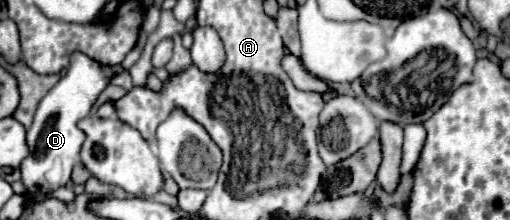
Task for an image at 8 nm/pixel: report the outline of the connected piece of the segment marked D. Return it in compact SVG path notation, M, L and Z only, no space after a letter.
M80 52L72 54L66 76L62 76L62 80L42 98L26 134L30 154L20 164L26 200L32 200L34 194L50 194L70 182L70 172L80 160L80 146L84 142L84 134L78 130L76 122L90 112L96 96L108 86L108 78L114 72L122 72L122 66L100 66Z

